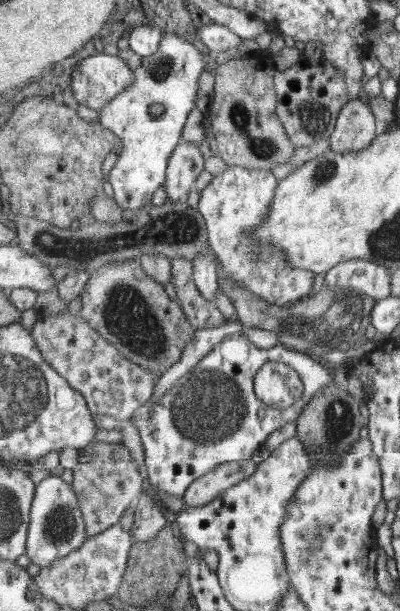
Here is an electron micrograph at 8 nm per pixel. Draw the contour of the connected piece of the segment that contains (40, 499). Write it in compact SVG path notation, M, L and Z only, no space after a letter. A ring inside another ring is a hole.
M60 476L42 480L36 488L36 499L31 508L27 542L27 557L31 563L40 568L50 567L72 552L79 551L86 540L87 523L74 488Z

